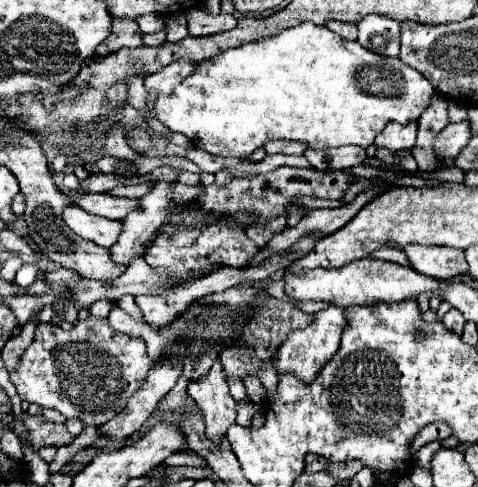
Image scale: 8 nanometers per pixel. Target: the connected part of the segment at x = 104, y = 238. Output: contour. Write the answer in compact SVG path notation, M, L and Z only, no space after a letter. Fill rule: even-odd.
M67 206L63 212L63 220L73 232L83 236L85 240L91 240L105 248L111 248L121 232L121 222L81 212L77 206Z

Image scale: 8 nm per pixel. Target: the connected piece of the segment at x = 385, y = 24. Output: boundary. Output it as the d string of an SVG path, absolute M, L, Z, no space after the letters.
M369 14L359 24L357 42L381 56L399 56L399 22Z

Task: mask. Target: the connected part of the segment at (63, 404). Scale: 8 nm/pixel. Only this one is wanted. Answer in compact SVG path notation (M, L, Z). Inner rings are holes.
M89 316L87 320L75 324L71 330L65 330L53 324L43 324L43 322L37 324L31 346L23 352L19 366L9 372L9 378L15 384L21 400L55 408L65 418L79 418L85 424L101 426L125 408L127 398L133 394L133 388L137 388L137 384L141 384L139 380L145 378L149 364L153 362L147 356L145 342L141 338L113 330L107 318Z

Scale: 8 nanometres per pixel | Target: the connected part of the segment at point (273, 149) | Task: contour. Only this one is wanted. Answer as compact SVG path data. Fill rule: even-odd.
M275 140L265 144L267 154L287 154L287 156L303 156L307 150L307 144L291 142L291 140Z

